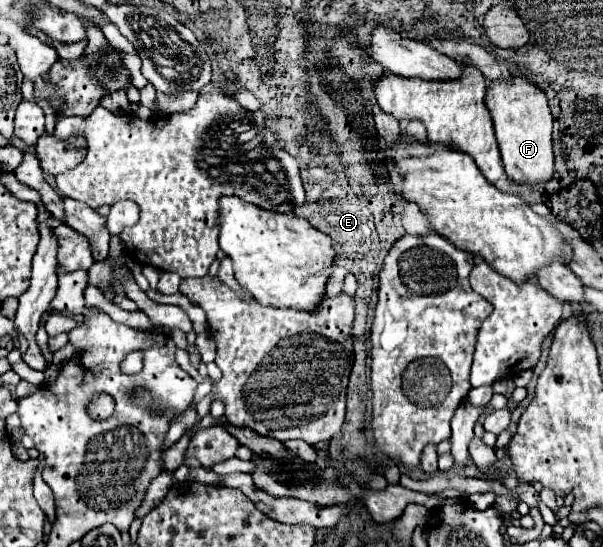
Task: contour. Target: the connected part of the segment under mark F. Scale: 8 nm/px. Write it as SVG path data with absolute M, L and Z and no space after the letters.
M516 77L506 83L490 83L486 87L486 107L494 121L494 131L508 179L530 187L546 185L552 181L552 115L546 103L546 95L534 83Z

